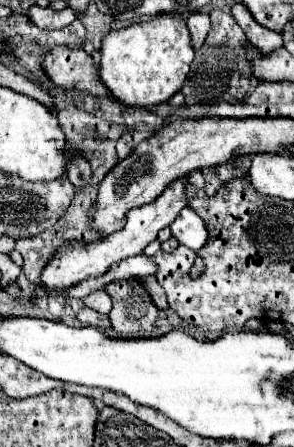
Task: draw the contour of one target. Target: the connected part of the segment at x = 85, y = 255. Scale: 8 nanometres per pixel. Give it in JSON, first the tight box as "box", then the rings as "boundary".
{"box":[42,177,190,293],"boundary":[[[180,177],[180,179],[172,181],[156,201],[152,201],[152,203],[148,203],[144,207],[132,209],[132,213],[128,213],[126,227],[120,229],[118,233],[112,233],[104,241],[90,243],[90,245],[80,245],[80,243],[64,245],[62,251],[58,251],[58,255],[44,269],[42,285],[46,289],[62,293],[62,291],[68,291],[68,287],[72,287],[72,285],[76,285],[76,283],[80,283],[80,281],[84,281],[88,277],[102,275],[104,271],[110,269],[112,263],[142,253],[144,247],[158,237],[158,231],[168,227],[178,217],[178,213],[188,205],[188,201],[186,201],[186,187],[188,187],[188,183],[190,183],[188,177]]]}

